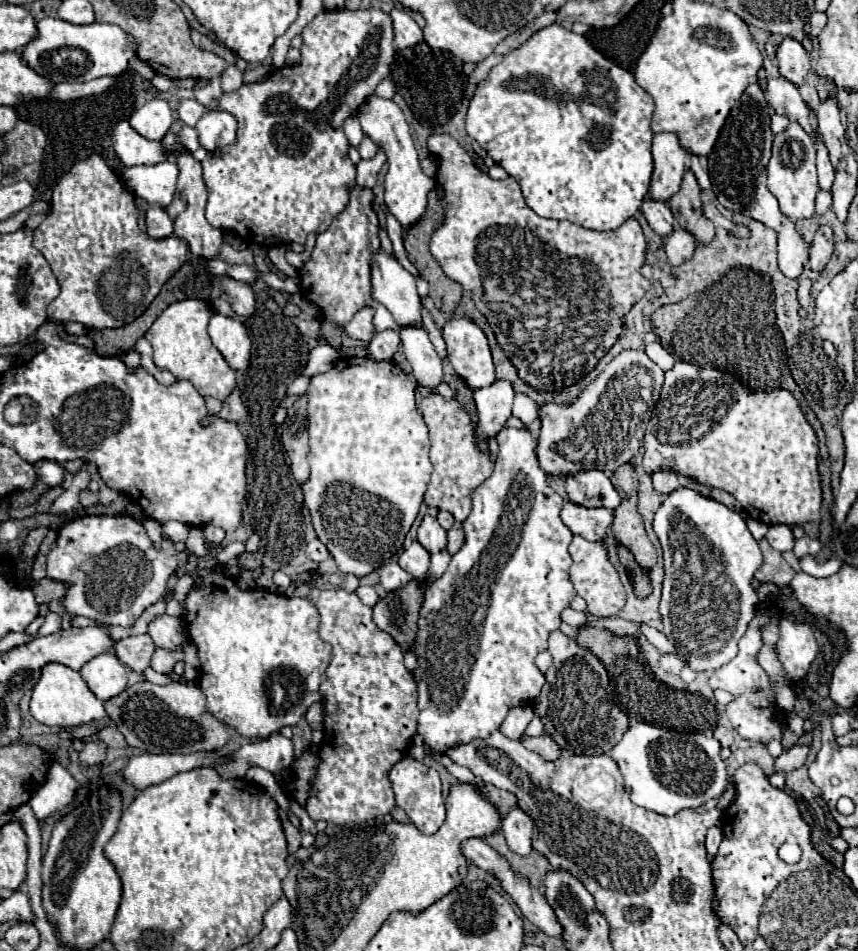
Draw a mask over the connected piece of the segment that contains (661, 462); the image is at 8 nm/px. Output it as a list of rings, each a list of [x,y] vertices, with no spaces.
[[[675,360],[673,368],[665,372],[665,384],[645,428],[643,446],[643,468],[647,474],[657,470],[673,470],[681,476],[697,480],[699,484],[725,490],[735,496],[743,510],[755,520],[787,526],[821,520],[823,496],[817,470],[817,436],[799,402],[785,388],[755,392],[733,378],[733,374],[725,374],[723,370],[709,366],[701,368],[685,360]]]

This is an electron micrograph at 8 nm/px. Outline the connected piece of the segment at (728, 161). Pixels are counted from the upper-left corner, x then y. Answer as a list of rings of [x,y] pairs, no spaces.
[[[759,84],[747,86],[743,96],[731,108],[731,112],[725,120],[725,126],[721,130],[721,138],[717,140],[717,144],[709,156],[709,176],[711,176],[713,192],[715,192],[717,200],[727,210],[745,214],[753,220],[759,220],[777,232],[779,268],[787,278],[799,278],[805,268],[805,262],[807,262],[809,244],[805,244],[805,240],[801,238],[795,224],[787,216],[781,214],[777,198],[765,186],[765,182],[767,182],[765,168],[771,158],[771,144],[773,144],[773,132],[771,132],[769,124],[771,124],[771,108],[763,96],[761,86]]]

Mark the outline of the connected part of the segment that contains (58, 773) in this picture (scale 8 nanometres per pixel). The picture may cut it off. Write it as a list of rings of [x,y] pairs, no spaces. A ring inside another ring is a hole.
[[[53,760],[49,766],[47,782],[33,794],[33,798],[29,800],[29,808],[41,822],[51,814],[69,806],[79,788],[81,784],[57,760]]]

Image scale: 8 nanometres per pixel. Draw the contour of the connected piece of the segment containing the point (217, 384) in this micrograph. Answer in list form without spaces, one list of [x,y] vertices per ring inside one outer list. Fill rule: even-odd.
[[[203,300],[173,302],[145,332],[145,338],[153,346],[153,360],[159,368],[169,370],[177,380],[189,380],[201,396],[225,400],[235,390],[235,372],[229,368],[221,352],[211,344],[207,334],[207,324],[213,314],[213,306]]]

